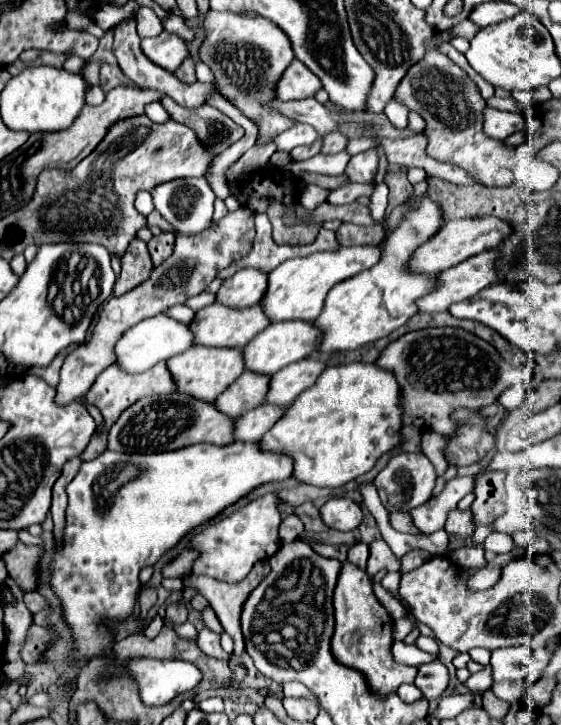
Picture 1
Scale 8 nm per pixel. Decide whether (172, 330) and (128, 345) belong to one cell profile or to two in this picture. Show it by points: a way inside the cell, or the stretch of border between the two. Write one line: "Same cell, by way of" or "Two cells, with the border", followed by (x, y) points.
Same cell, by way of (150, 331)

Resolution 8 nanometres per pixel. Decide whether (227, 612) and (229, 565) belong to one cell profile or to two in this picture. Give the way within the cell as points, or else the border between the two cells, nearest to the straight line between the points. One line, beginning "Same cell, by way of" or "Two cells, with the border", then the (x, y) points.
Two cells, with the border (192, 574), (207, 575), (218, 581), (235, 585), (241, 583), (248, 576), (248, 573), (252, 572), (256, 563), (269, 560)

